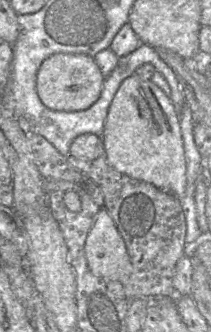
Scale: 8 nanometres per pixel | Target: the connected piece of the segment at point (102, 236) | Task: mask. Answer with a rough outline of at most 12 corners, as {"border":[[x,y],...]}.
{"border":[[105,208],[85,243],[90,271],[124,284],[125,242]]}

